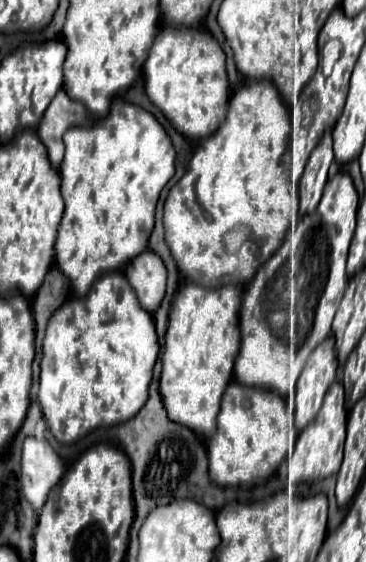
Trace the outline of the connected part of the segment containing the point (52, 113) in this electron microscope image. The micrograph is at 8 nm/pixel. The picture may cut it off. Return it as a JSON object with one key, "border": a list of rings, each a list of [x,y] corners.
{"border":[[[61,87],[61,91],[57,91],[57,99],[53,99],[53,103],[49,105],[49,111],[45,111],[45,119],[41,119],[37,127],[37,135],[47,147],[49,161],[55,167],[59,167],[63,161],[63,149],[65,149],[61,139],[63,133],[69,127],[83,125],[85,121],[87,121],[85,105],[69,99],[65,87]]]}

